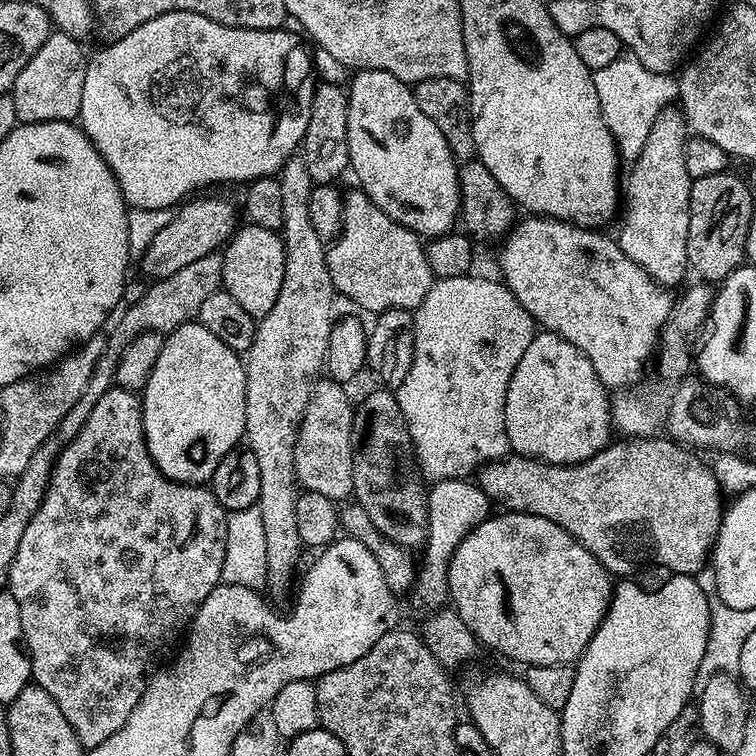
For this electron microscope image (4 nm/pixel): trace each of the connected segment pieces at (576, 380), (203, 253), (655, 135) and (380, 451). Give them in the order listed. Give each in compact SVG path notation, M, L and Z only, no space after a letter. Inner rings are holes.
M537 331L530 346L526 346L526 354L522 354L522 362L518 362L514 370L514 378L510 378L506 392L506 426L508 447L515 455L530 456L545 464L580 464L607 448L613 439L609 389L605 388L598 374L594 374L590 358L586 358L578 346L553 332Z
M212 196L209 200L191 199L173 211L169 224L150 242L150 246L139 257L140 268L155 282L170 278L170 274L178 274L182 266L190 266L190 262L198 262L198 258L206 258L211 252L220 252L224 245L236 233L238 208L228 200L219 200Z
M669 106L665 108L664 112L658 118L658 122L654 122L654 130L650 132L650 138L646 140L646 146L642 146L642 154L638 154L634 158L636 164L632 168L632 177L627 177L626 180L626 208L628 204L628 210L623 211L622 220L624 216L624 225L620 228L620 236L618 235L618 243L620 249L626 254L626 258L630 258L634 262L638 262L638 266L642 266L642 270L646 270L646 274L650 279L658 281L662 286L672 286L668 284L680 284L685 283L684 275L689 275L690 269L688 266L688 255L686 254L686 238L690 234L690 190L692 189L693 180L690 178L690 174L686 174L686 142L690 135L690 129L684 119L683 111L679 107Z
M374 388L357 407L354 424L357 429L362 428L362 432L357 433L352 453L352 496L355 503L362 506L370 522L388 540L409 550L423 547L427 543L431 520L428 488L425 479L416 473L412 439L395 393Z

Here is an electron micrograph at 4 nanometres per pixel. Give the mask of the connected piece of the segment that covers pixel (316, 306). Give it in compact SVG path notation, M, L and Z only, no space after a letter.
M304 159L287 160L279 170L278 179L282 186L282 239L286 254L286 270L282 278L282 290L278 290L278 302L274 302L270 314L259 317L254 342L244 360L246 374L244 440L247 451L252 452L254 458L258 458L258 470L262 477L258 505L262 512L263 533L266 534L267 587L273 588L276 592L284 592L292 584L292 575L296 572L296 563L300 560L300 552L302 553L294 511L298 495L294 466L296 435L306 414L306 406L312 401L312 392L325 371L327 348L330 346L330 332L334 323L332 303L338 300L338 293L330 278L326 242L318 238L318 230L314 230L314 222L310 222L310 194L314 185L310 178L310 170L306 170Z

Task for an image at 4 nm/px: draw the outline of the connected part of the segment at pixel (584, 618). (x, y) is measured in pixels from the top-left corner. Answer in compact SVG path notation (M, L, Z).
M511 510L499 514L501 516L489 515L487 520L470 530L452 555L452 561L448 563L451 607L483 647L485 644L523 666L575 665L608 613L613 577L604 569L602 562L586 550L586 546L562 530L562 526L550 522L550 518Z

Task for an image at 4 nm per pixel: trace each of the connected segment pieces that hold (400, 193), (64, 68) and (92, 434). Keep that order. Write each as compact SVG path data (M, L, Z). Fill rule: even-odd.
M369 68L357 71L347 85L348 117L346 118L346 138L348 139L348 163L351 175L356 175L359 191L364 192L394 222L406 226L421 238L444 236L457 227L460 215L460 187L458 186L458 161L453 156L446 138L422 114L415 91L394 74Z
M56 30L51 36L42 42L42 50L22 66L22 74L12 84L10 93L14 102L14 114L20 124L37 124L38 122L69 122L75 121L80 114L82 106L82 85L86 82L86 66L88 65L88 56L84 52L85 45L76 40L73 36L67 36L65 32Z
M115 386L108 388L106 394L98 398L94 410L90 410L90 418L86 418L82 430L78 430L69 444L61 447L48 489L42 498L42 506L38 506L38 514L30 518L30 526L26 526L26 531L22 533L18 554L14 554L7 591L14 594L14 602L18 602L18 610L22 614L22 634L28 657L32 660L33 681L39 688L46 690L46 694L50 694L54 702L58 702L58 710L66 714L66 720L70 722L84 749L102 746L102 742L106 742L106 738L110 738L110 734L117 732L126 718L130 718L134 706L138 706L149 680L152 679L154 669L161 663L160 656L173 651L172 640L181 639L182 633L191 625L210 590L221 583L223 559L226 558L227 518L228 513L212 493L211 487L176 484L161 474L146 446L141 397L130 390Z

